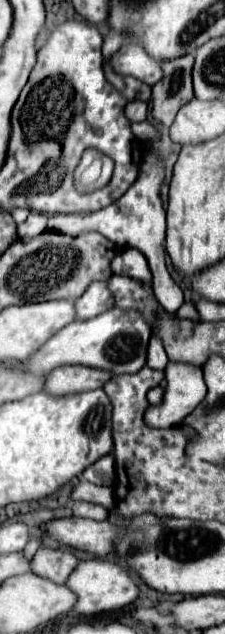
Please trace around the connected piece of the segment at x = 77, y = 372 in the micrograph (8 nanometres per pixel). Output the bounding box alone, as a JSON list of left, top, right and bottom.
[44,365,112,395]

